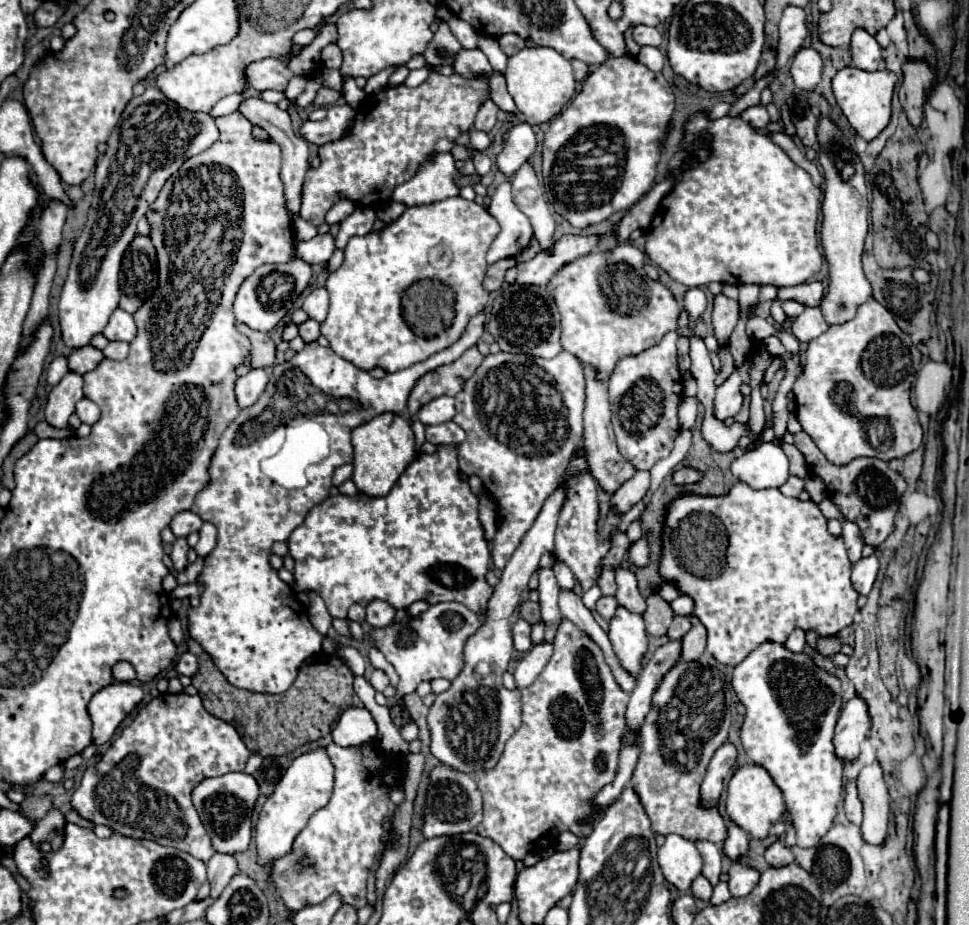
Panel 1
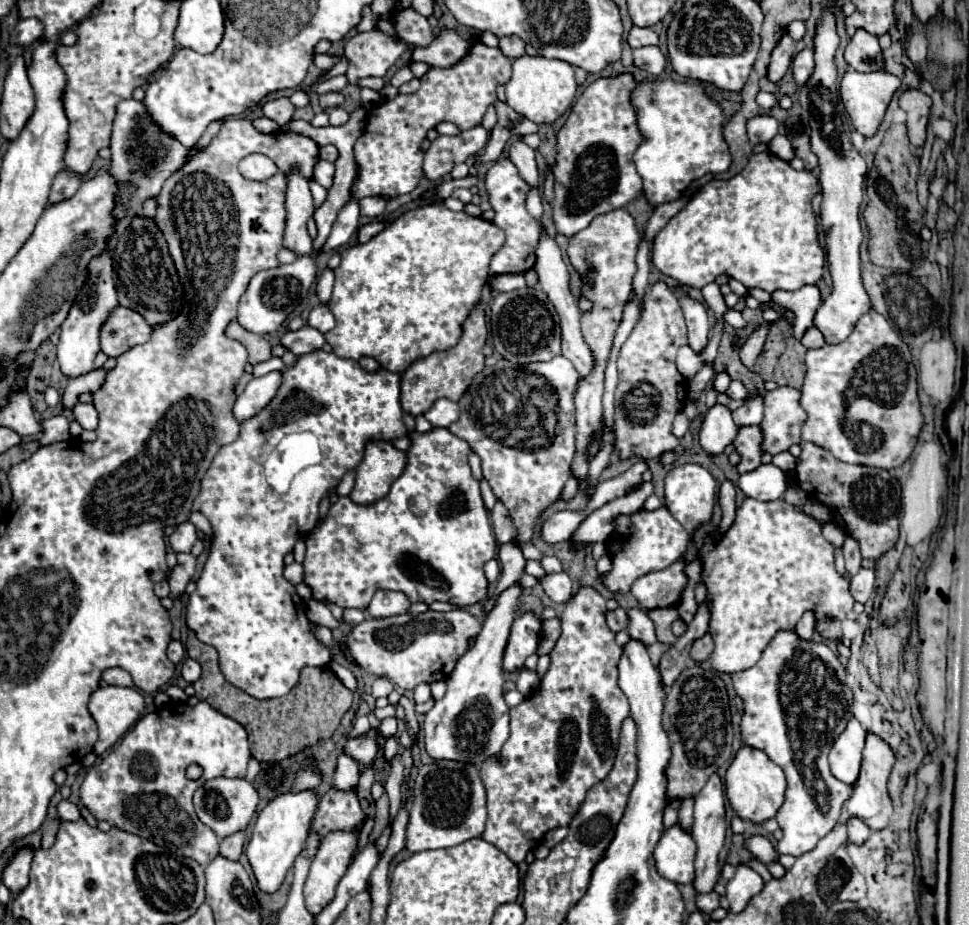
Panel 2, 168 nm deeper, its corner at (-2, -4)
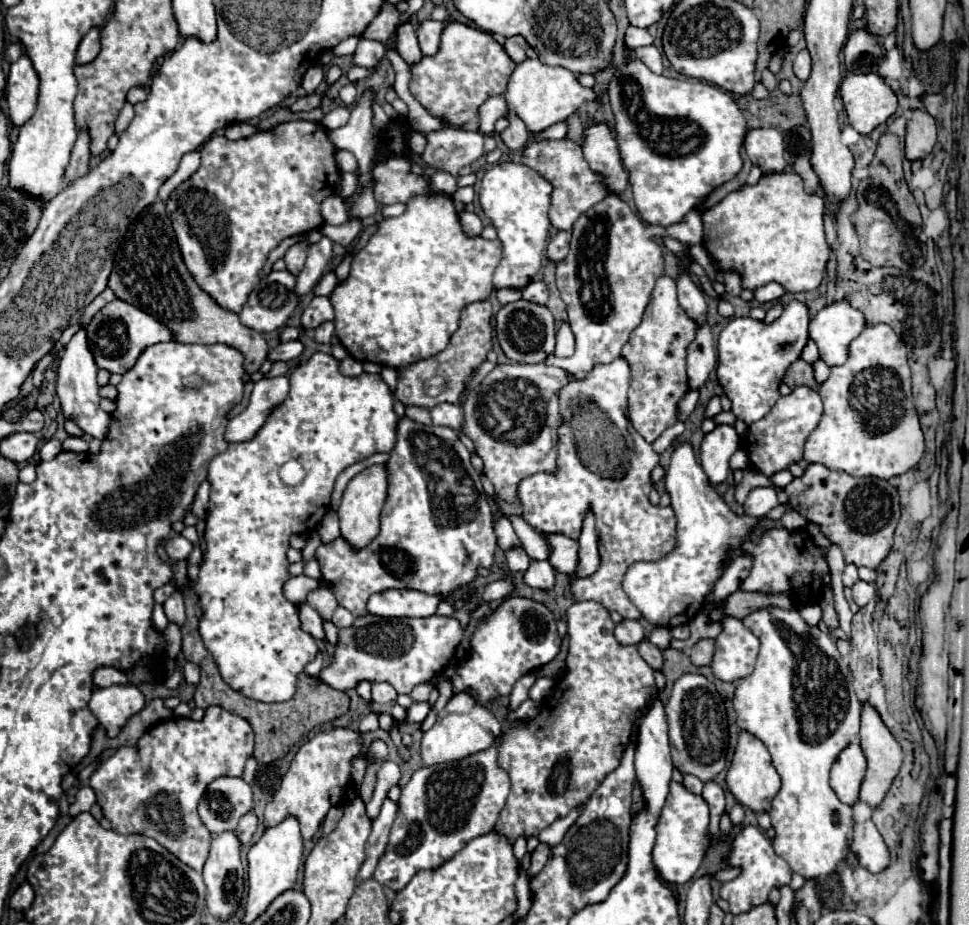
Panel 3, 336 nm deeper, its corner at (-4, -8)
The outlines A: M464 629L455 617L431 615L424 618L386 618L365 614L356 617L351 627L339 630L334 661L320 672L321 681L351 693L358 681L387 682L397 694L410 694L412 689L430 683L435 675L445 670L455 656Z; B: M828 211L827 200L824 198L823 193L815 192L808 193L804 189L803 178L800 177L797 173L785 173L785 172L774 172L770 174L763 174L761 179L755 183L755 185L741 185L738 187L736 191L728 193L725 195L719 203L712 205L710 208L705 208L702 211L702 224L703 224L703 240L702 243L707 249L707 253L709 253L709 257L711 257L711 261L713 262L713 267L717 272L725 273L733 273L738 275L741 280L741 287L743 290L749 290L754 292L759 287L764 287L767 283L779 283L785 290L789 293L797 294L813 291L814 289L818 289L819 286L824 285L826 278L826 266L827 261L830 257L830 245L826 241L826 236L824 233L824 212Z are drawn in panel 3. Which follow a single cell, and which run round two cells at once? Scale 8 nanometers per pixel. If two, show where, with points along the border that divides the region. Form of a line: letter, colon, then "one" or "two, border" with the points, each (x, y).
A: one
B: one

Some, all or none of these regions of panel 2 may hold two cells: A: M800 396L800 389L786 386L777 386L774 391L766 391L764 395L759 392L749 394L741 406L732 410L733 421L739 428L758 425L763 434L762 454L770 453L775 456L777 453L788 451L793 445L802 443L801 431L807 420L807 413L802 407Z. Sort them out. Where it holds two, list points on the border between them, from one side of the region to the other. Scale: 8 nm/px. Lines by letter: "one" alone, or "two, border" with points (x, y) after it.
A: two, border (764, 395), (763, 415), (758, 426)

